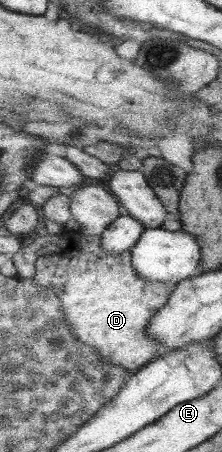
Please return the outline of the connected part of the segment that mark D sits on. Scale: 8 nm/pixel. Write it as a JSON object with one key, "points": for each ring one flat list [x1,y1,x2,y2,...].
{"points":[[63,231,59,236,60,238,58,238,56,242,48,243,36,251,35,273,32,280,34,280,34,283,56,294,60,302,60,310,62,310,62,314,64,314,64,322,68,325,68,330,76,336,76,340,88,346,92,346,92,348,96,348,96,354,100,356,100,360,103,359,104,362,108,362,114,366,120,366,124,368,124,370,128,370,128,374,130,375,138,368,141,368,145,363,149,363,159,354,160,344,158,344,154,338,148,338,148,334,146,334,146,330,144,329,146,329,146,325,148,325,148,319,150,319,160,307,165,305,166,299,168,299,168,295,170,295,170,290,166,285,162,284,162,282,150,282,144,280,144,278,140,278,140,276,136,276,136,272,134,272,134,268,132,268,132,264,130,264,130,250,126,250,120,254,108,254,108,252,104,252,104,250,100,248,100,236,82,236,79,231]]}

